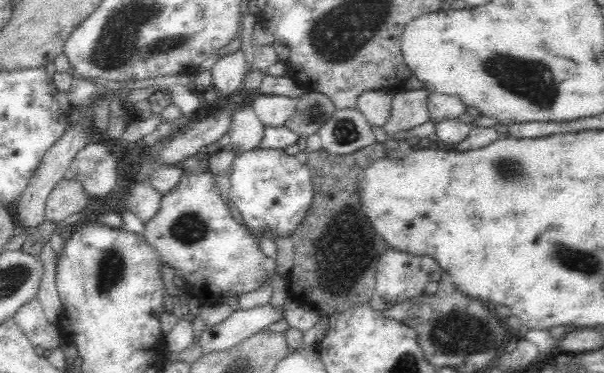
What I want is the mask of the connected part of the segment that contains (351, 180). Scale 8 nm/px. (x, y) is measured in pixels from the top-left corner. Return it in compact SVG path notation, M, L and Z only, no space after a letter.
M375 142L344 155L332 155L323 149L307 153L313 199L304 221L293 229L294 263L285 280L289 297L301 305L311 305L330 316L359 303L367 304L369 295L373 295L378 259L389 247L362 211L357 177L387 153L383 144Z

